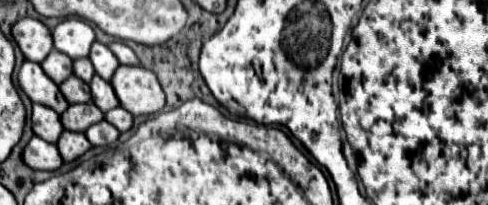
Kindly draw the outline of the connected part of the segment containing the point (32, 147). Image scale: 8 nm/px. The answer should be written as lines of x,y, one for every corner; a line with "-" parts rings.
37,135
25,147
23,161
31,169
41,169
41,171
57,171
63,165
63,159
57,151
57,145
47,143

